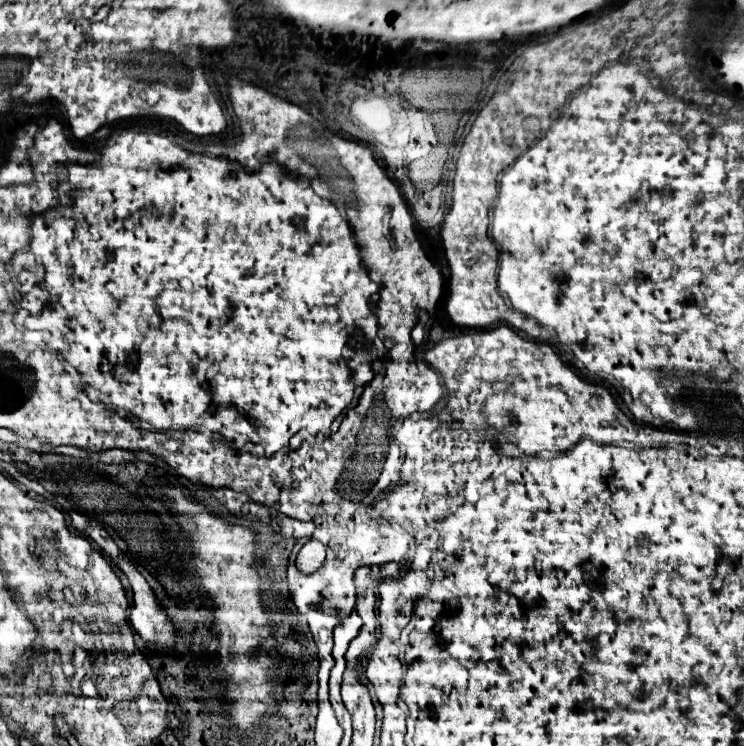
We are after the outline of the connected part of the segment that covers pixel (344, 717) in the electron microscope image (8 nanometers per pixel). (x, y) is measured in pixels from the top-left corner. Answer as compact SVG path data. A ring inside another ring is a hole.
M352 611L333 632L334 646L332 657L334 657L335 665L332 673L330 673L330 703L332 703L340 723L352 723L350 713L346 711L344 703L340 701L340 681L342 681L342 676L346 669L346 649L348 649L350 641L358 635L360 627L362 627L362 619L356 611Z

